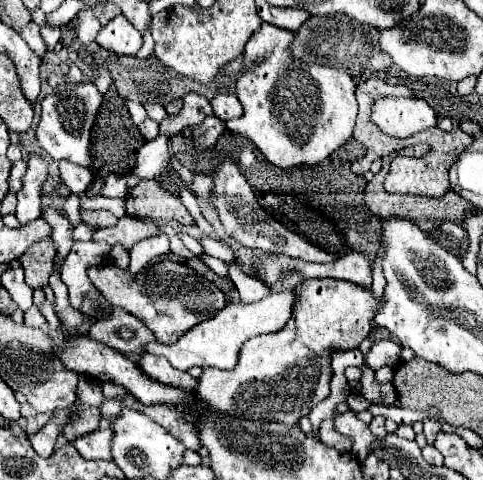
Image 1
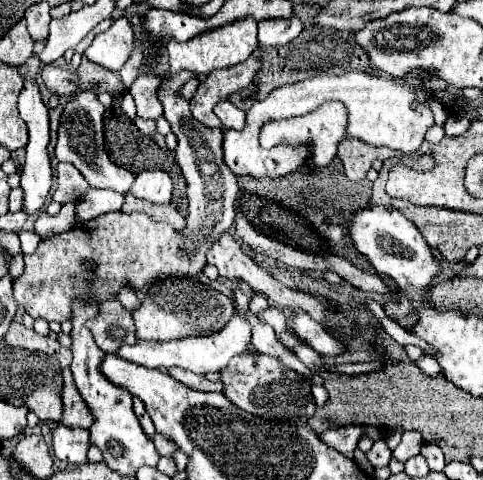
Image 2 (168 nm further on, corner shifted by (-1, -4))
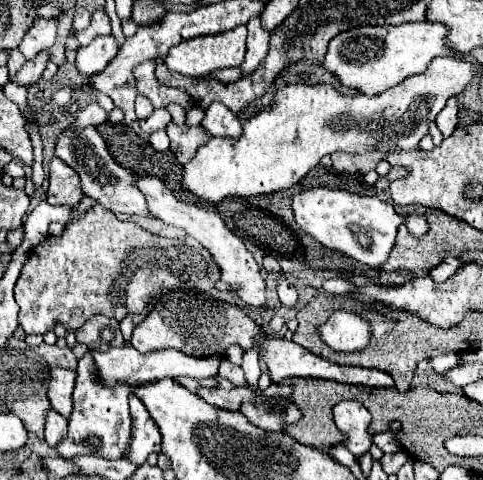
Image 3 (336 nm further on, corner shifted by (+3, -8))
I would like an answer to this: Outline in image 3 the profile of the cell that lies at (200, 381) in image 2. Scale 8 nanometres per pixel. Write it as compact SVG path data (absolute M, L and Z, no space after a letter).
M198 388L196 394L206 400L208 404L214 404L218 408L226 410L240 410L242 400L250 400L252 392L246 392L242 388L232 388L232 390L222 390L222 388Z

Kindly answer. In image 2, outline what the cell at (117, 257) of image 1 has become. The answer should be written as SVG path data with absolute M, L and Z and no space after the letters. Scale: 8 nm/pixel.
M116 298L102 302L98 316L90 318L86 322L86 328L94 334L96 344L106 354L116 354L120 346L136 342L132 314Z

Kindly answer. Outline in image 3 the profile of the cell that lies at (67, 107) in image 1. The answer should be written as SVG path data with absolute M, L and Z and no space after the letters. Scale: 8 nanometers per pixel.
M84 126L76 130L64 128L56 140L54 156L76 170L82 182L82 192L86 196L98 200L104 208L112 210L114 214L122 212L122 214L132 216L132 186L122 186L122 184L128 184L132 176L122 176L122 166L110 156L108 146L96 126Z

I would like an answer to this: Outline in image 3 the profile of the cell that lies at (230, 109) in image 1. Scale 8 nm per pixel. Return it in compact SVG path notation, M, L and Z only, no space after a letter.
M210 104L206 108L206 116L202 120L202 126L212 134L212 136L230 136L230 138L238 138L242 132L242 122L240 118L226 108L224 104Z

